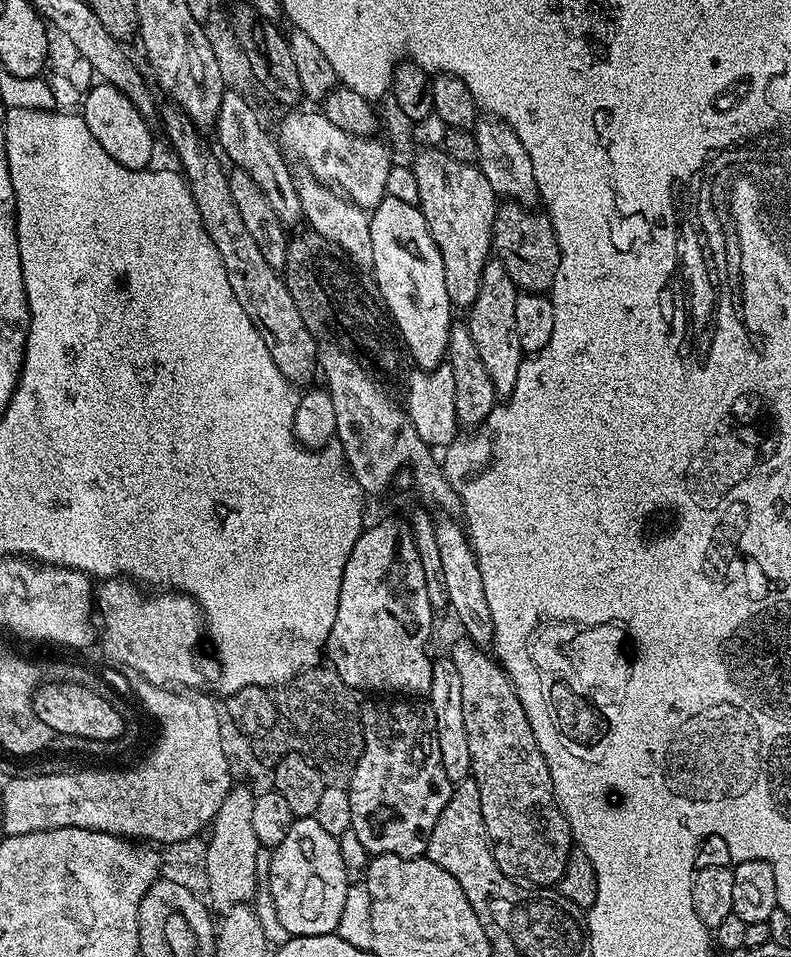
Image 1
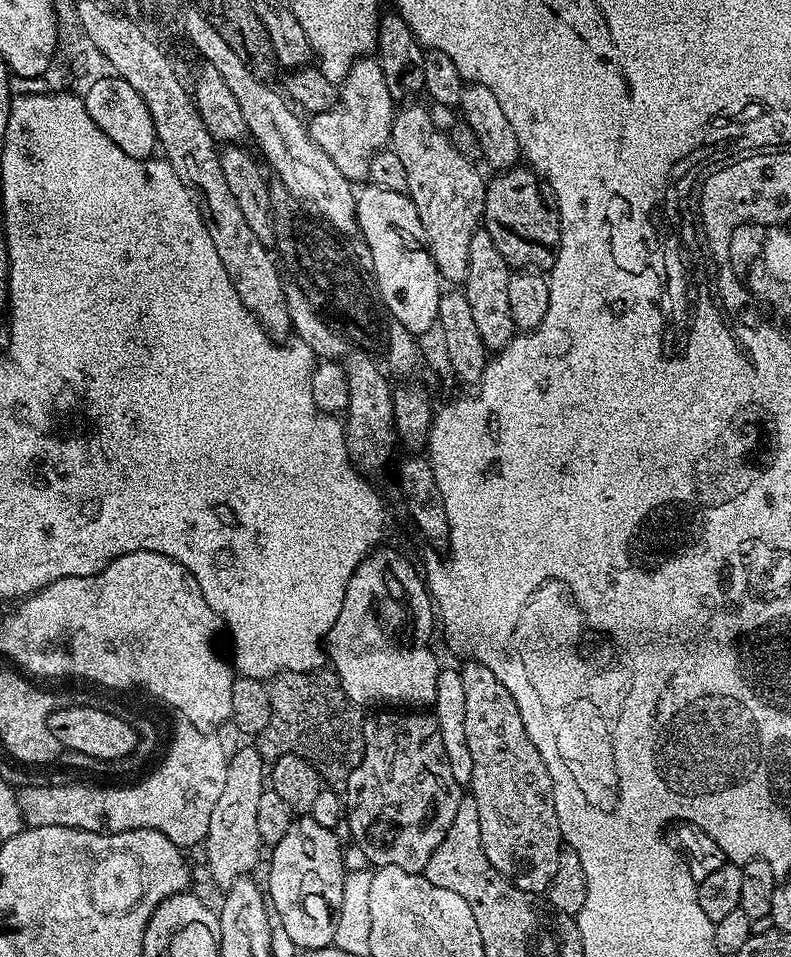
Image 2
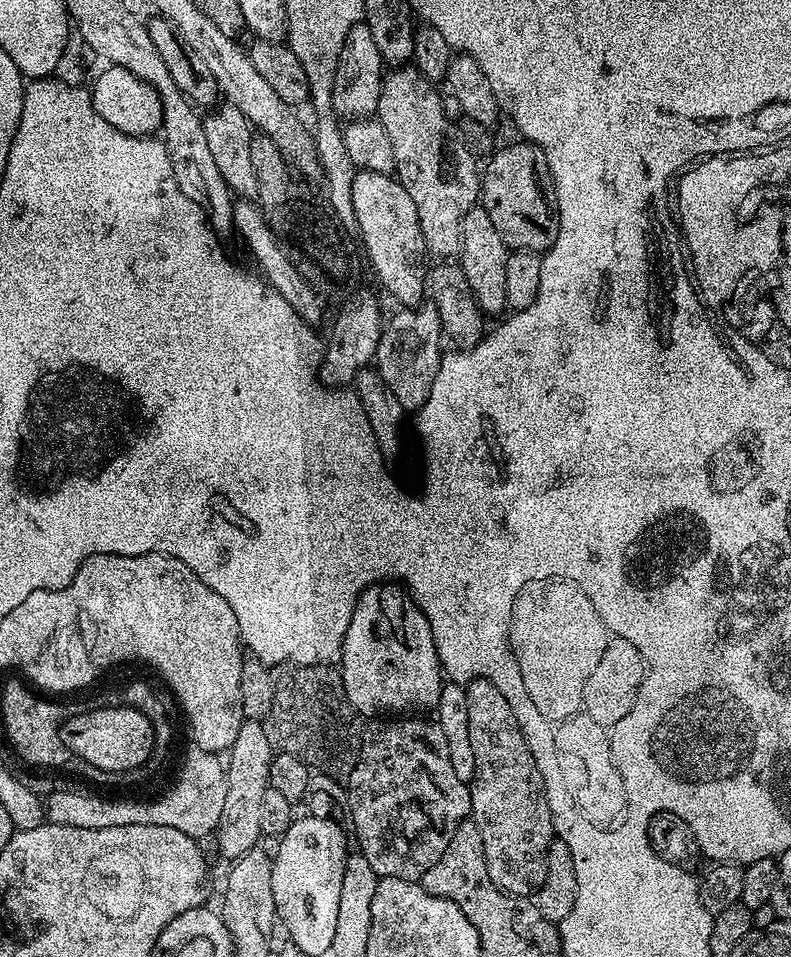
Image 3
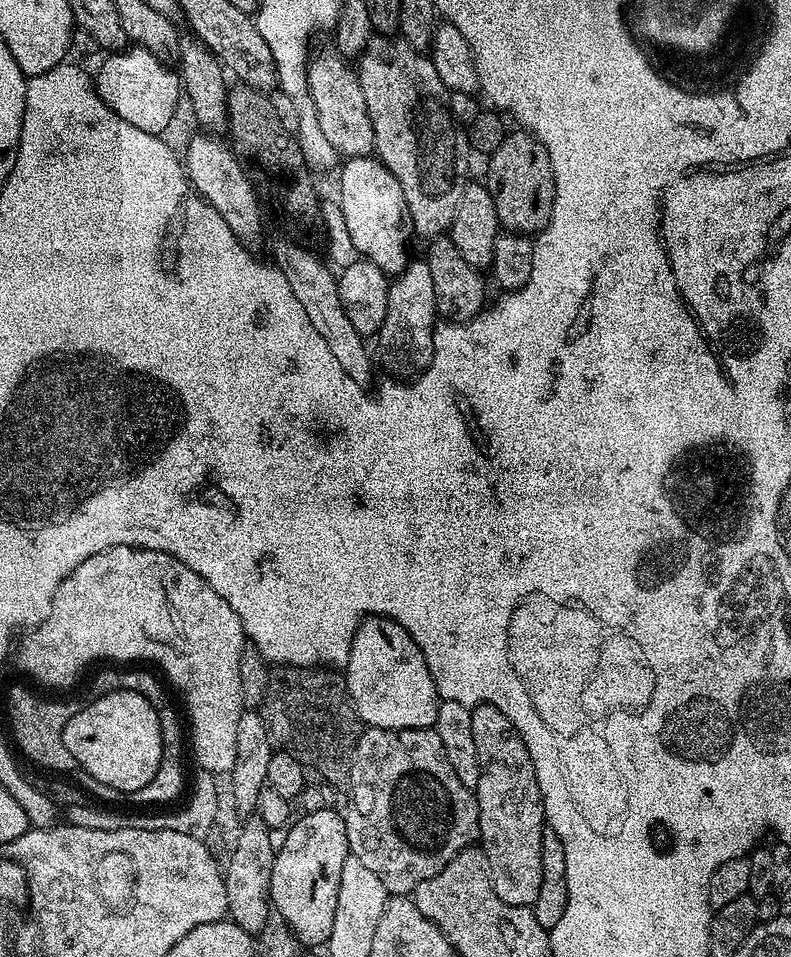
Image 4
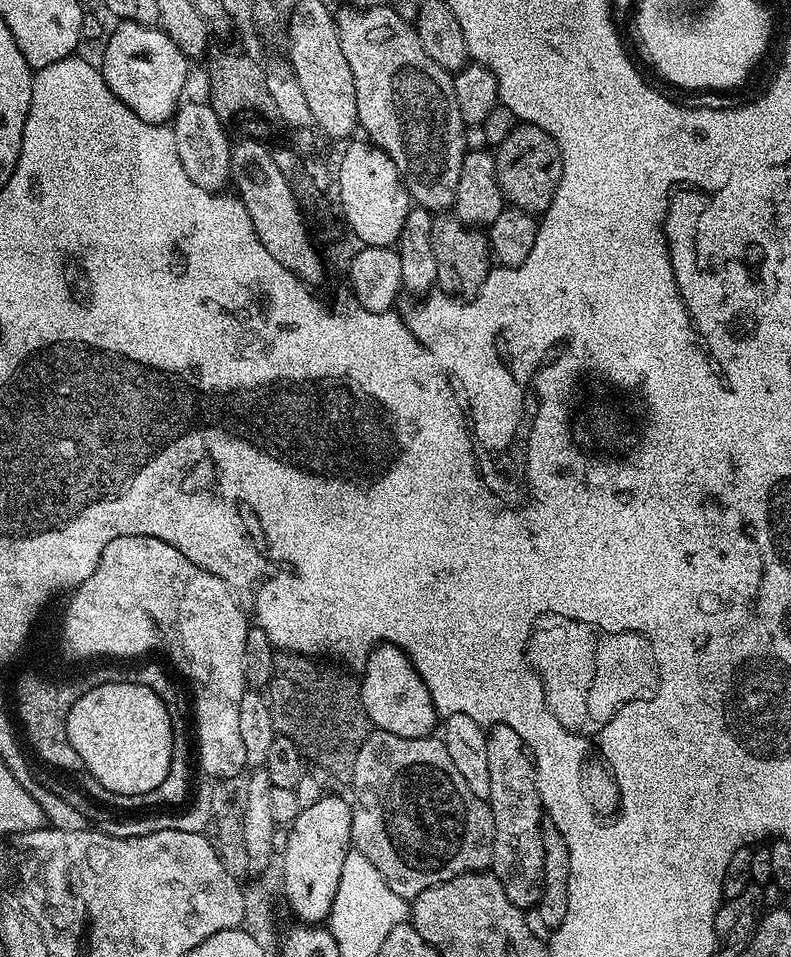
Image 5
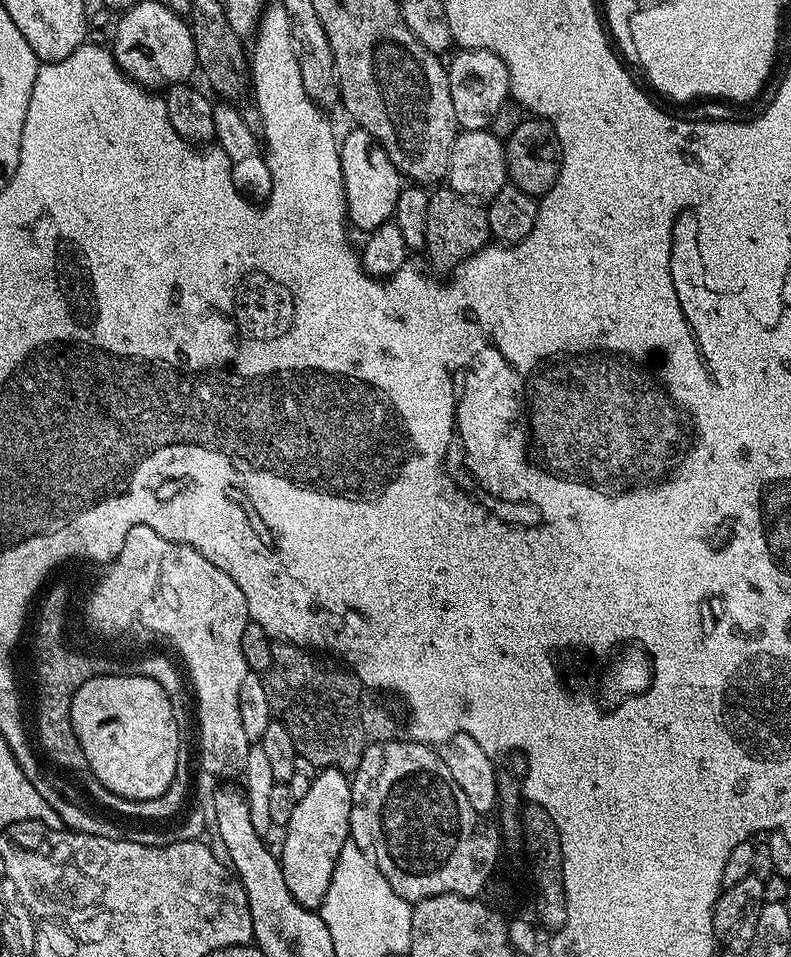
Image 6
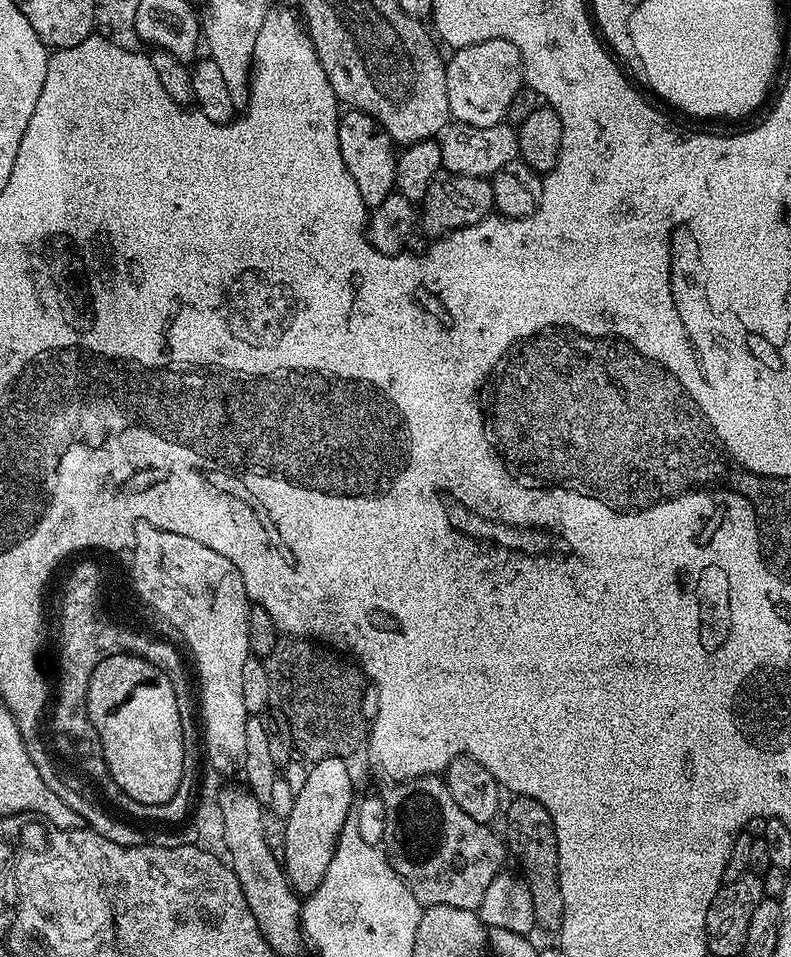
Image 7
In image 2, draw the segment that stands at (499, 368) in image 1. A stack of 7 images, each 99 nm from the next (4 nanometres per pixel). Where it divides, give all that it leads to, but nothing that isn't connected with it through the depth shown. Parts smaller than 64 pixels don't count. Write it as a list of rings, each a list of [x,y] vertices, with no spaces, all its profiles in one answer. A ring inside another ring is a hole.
[[[477,230],[474,238],[470,238],[470,266],[466,270],[462,291],[466,302],[470,302],[470,310],[478,326],[478,334],[482,334],[484,347],[492,354],[499,352],[501,348],[507,348],[518,332],[514,318],[510,318],[510,301],[506,291],[511,277],[510,266],[506,258],[498,254],[494,238],[490,238],[486,231]]]

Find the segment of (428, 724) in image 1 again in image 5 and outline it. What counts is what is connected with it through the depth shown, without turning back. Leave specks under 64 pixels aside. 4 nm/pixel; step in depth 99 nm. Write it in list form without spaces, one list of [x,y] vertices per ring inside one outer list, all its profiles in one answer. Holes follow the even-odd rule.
[[[398,734],[393,736],[378,735],[373,736],[368,744],[364,745],[364,751],[360,752],[360,758],[356,763],[356,775],[350,781],[352,796],[350,803],[352,806],[352,843],[355,851],[361,852],[370,862],[374,862],[374,870],[382,874],[386,886],[394,890],[404,900],[409,902],[416,899],[422,890],[430,890],[430,886],[438,886],[442,882],[450,882],[450,878],[458,878],[467,872],[483,872],[492,862],[492,843],[494,842],[494,818],[487,800],[478,798],[470,794],[470,786],[458,774],[454,767],[454,762],[450,759],[450,754],[446,754],[446,746],[443,739],[423,736],[422,738],[398,738]]]

